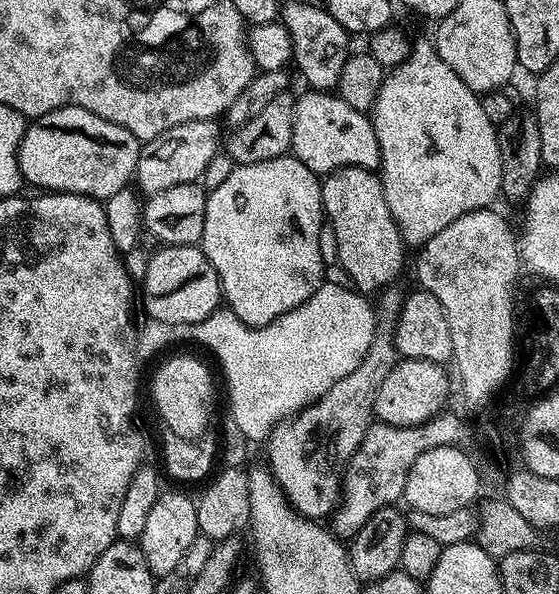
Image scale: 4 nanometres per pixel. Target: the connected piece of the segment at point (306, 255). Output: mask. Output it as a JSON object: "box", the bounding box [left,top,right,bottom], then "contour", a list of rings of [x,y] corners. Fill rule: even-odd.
{"box":[200,154,324,328],"contour":[[[293,154],[272,158],[268,162],[252,162],[235,166],[220,186],[209,189],[206,197],[206,213],[204,214],[204,234],[200,245],[202,253],[212,262],[218,280],[222,284],[225,307],[234,312],[236,318],[240,318],[240,322],[244,322],[250,328],[259,328],[280,318],[280,314],[288,314],[288,310],[300,306],[300,302],[312,298],[315,290],[324,283],[324,276],[322,276],[322,228],[324,232],[322,180],[319,173],[308,170],[308,166],[304,166],[304,162],[300,162]]]}

